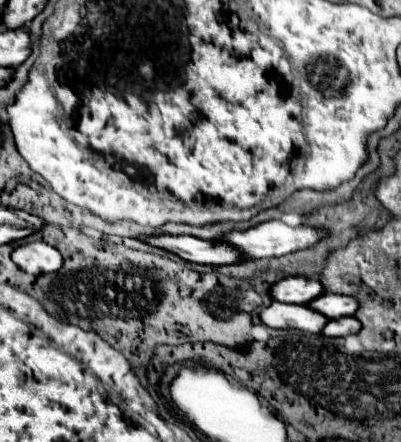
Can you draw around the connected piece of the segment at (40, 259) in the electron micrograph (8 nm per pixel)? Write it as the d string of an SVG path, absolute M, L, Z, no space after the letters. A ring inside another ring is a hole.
M33 241L17 247L11 253L11 259L19 269L23 269L29 275L55 273L63 265L61 253L43 241Z

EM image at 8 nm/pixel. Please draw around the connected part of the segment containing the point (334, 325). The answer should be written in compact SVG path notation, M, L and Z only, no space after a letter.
M341 317L335 321L327 321L327 325L323 327L323 337L347 337L359 331L359 321L355 321L355 317Z

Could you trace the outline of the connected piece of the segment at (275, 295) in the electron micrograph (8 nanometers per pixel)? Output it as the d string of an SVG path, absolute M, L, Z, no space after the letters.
M289 277L269 287L269 295L273 301L293 303L293 305L305 305L307 301L313 301L321 293L323 289L319 289L319 283L315 279L305 279L305 277Z

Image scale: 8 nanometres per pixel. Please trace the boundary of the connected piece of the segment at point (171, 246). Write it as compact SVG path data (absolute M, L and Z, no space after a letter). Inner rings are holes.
M151 235L139 239L151 247L165 249L189 263L199 263L199 265L239 263L239 253L227 243L211 243L191 235Z

